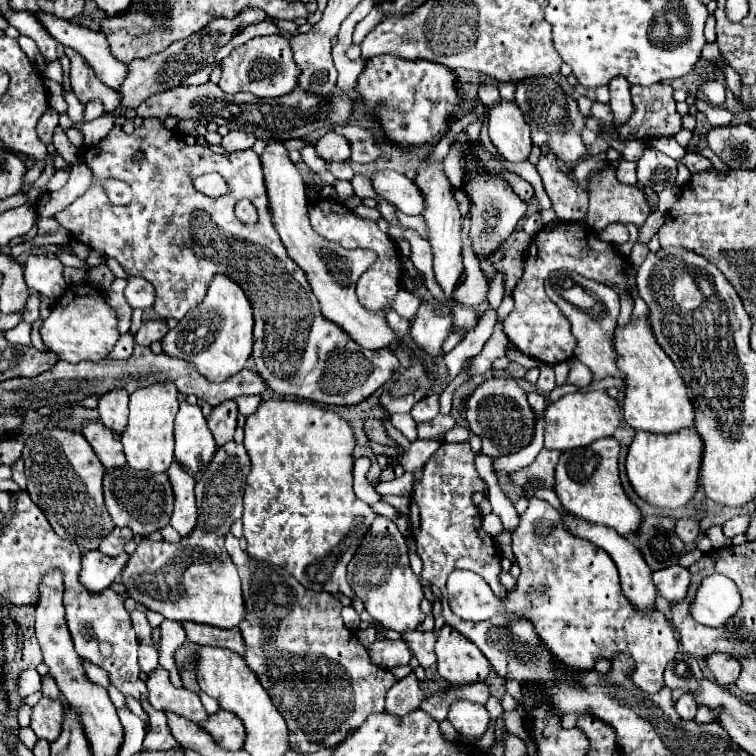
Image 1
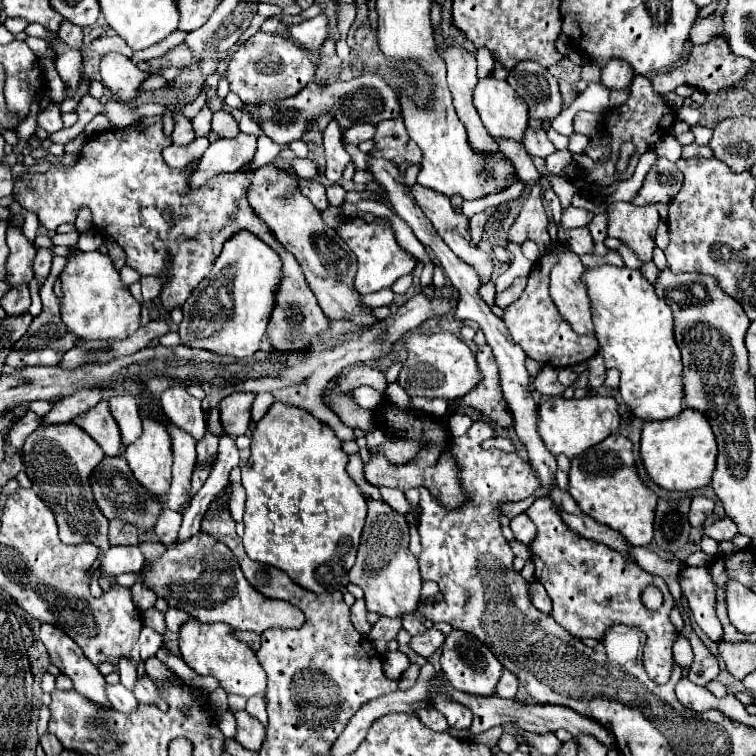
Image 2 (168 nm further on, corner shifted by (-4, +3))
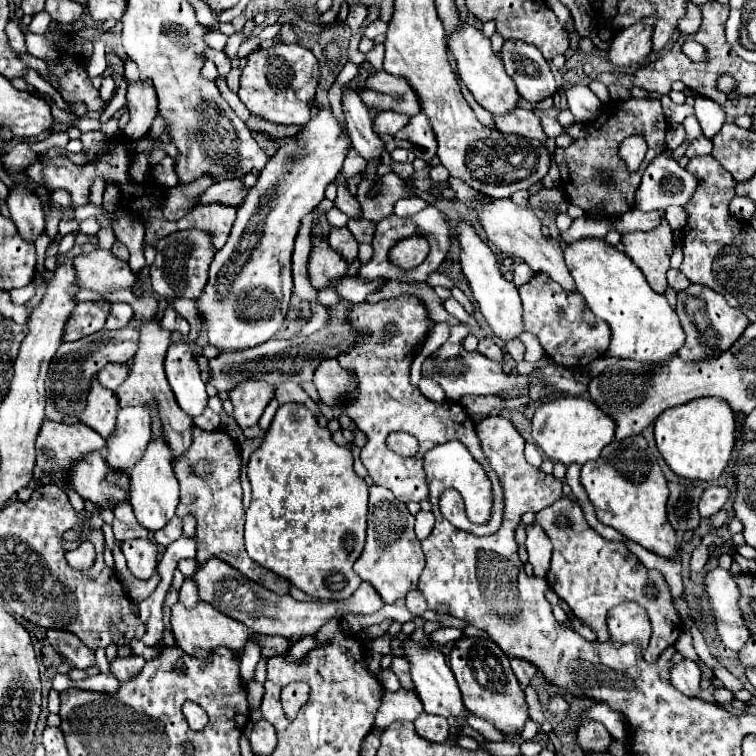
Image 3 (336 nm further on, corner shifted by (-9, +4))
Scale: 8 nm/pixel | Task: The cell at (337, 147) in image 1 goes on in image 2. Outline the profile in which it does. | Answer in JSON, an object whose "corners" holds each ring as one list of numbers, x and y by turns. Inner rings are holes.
{"corners":[[358,124,358,126,352,126,344,132,342,140,348,142,348,144,360,144,364,140,370,140,374,136,374,126,372,124]]}

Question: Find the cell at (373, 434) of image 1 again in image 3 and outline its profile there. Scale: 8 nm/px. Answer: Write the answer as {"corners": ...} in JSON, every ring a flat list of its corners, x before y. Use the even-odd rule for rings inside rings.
{"corners":[[321,359,313,373,313,383,317,387,319,399,333,409,335,417,341,417,337,405,341,403,341,395,353,391,353,375,349,375,349,371,341,371,335,359]]}

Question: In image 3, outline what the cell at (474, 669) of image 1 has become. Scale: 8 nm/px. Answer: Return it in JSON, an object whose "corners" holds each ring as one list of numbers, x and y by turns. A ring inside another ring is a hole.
{"corners":[[461,637,455,641,451,649,451,671,459,683,465,707,489,721,497,731,503,733,505,739,519,737,523,725,529,721,529,707,525,701,525,693,511,671,509,657,497,647,497,643,481,639,481,637]]}

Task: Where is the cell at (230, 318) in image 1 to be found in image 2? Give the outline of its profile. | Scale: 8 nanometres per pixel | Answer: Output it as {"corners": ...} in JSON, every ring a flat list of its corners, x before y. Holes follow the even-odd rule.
{"corners":[[240,230,232,240,224,244,222,254,216,258,210,276,200,282,200,286,192,292,192,296,184,302,182,312,184,320,178,326,178,334,184,346,188,348,204,348,220,356,254,356,260,348,260,338,266,332,268,316,272,312,272,296,280,282,280,258,278,254,266,246,262,240,252,236,248,230]]}

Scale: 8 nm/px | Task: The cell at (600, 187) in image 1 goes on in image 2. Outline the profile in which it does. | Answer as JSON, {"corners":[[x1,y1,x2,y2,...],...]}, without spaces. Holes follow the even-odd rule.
{"corners":[[628,202,608,204,608,236,620,238,626,246,630,246,642,262,652,260,654,250,654,234,658,226,658,210,654,204,632,206]]}

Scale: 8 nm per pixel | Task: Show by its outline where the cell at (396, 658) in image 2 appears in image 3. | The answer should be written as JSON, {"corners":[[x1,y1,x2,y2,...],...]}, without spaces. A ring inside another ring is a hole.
{"corners":[[391,669,379,671,377,679,379,679,379,683,381,683,385,689,389,689,389,691,397,691,397,689,401,689,401,685,399,685,399,679,393,675,393,671,391,671]]}

